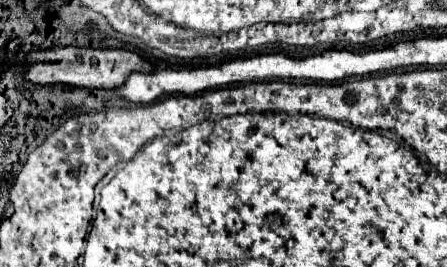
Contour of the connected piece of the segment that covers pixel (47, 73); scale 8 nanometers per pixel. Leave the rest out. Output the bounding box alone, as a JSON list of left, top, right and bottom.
[25,48,153,88]

